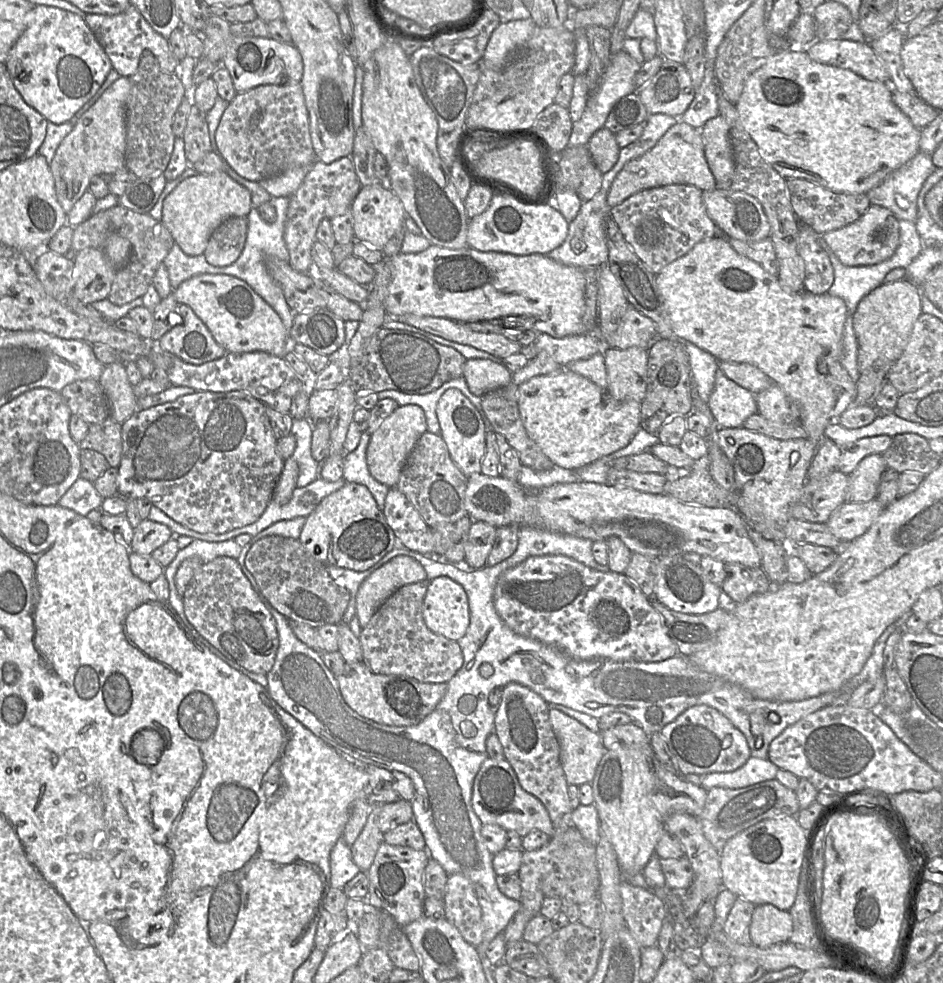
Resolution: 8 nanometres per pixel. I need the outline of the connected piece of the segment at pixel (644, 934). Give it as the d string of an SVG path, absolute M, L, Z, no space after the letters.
M623 879L620 884L622 912L627 928L641 948L657 944L665 920L665 905L652 889L643 889Z

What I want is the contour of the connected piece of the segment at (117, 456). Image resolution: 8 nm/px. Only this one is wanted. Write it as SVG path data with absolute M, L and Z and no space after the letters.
M112 418L98 424L90 424L86 437L80 442L80 449L91 449L102 454L110 467L119 468L122 455L122 425Z

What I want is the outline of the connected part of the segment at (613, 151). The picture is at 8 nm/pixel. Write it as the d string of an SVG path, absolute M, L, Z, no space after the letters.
M605 127L592 135L587 146L593 162L603 174L609 172L618 161L621 148L617 144L615 133Z

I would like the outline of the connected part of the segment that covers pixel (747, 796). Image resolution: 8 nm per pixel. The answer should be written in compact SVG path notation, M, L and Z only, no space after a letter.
M773 779L740 789L711 788L707 791L705 806L698 820L704 836L720 853L729 839L757 822L775 817L796 816L799 811L795 791Z

